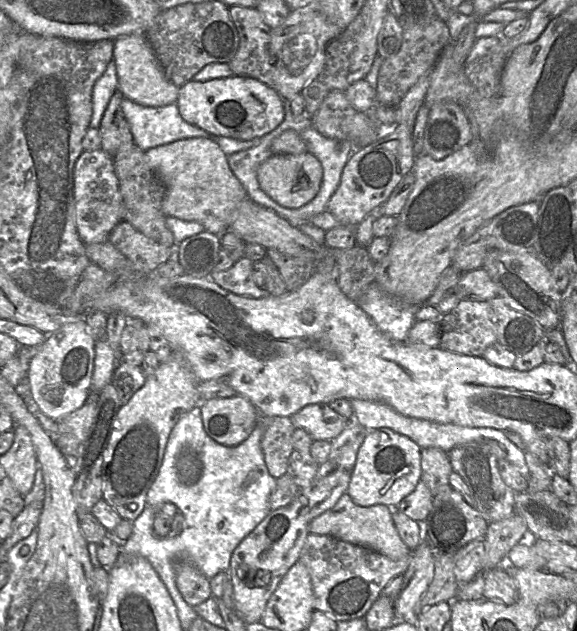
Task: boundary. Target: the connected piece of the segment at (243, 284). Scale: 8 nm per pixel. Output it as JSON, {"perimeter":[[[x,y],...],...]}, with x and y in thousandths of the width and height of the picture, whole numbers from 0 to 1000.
{"perimeter":[[[425,404],[407,414],[404,420],[383,429],[366,429],[362,439],[385,456],[418,469],[456,472],[466,468],[458,455],[442,450],[437,442],[438,415]]]}

